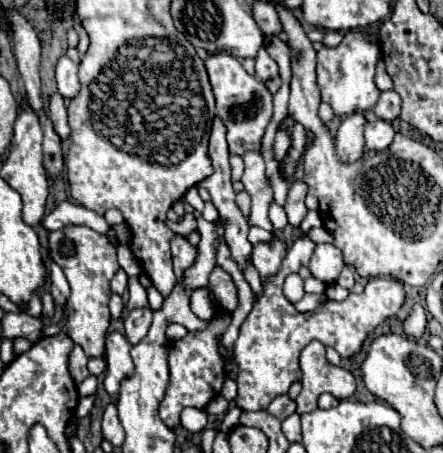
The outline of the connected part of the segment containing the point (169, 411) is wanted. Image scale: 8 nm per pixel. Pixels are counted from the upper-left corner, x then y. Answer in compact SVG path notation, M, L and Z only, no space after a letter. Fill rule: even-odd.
M217 309L217 315L211 319L211 323L203 331L187 333L183 339L173 341L169 347L169 387L165 391L165 397L159 405L159 417L169 427L179 427L179 415L185 407L199 407L205 409L205 405L219 395L223 381L225 381L225 361L219 351L219 339L223 331L231 323L231 313Z

